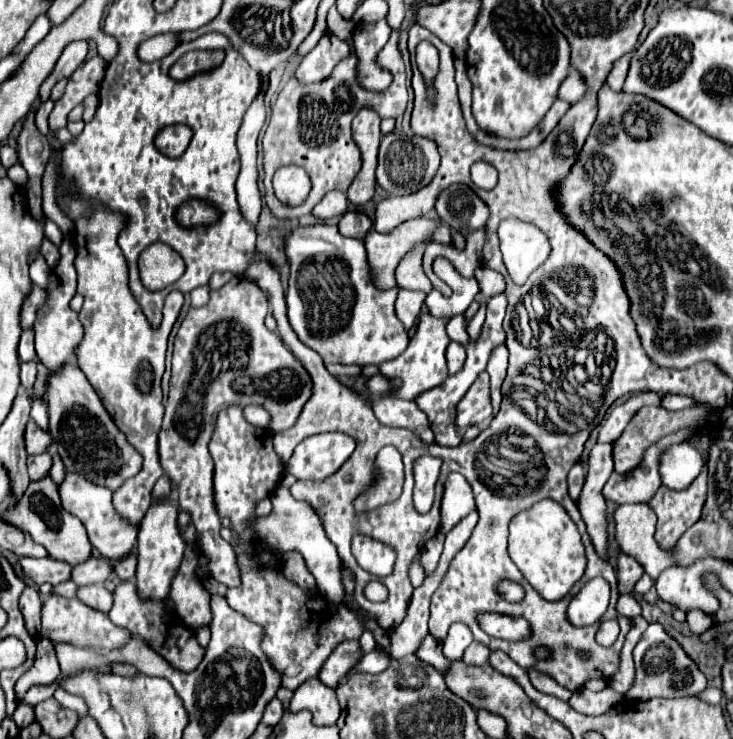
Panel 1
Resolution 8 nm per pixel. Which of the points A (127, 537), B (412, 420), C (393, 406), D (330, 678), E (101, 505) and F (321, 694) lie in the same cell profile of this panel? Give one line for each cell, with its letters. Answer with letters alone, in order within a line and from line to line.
A E
B C
D
F

